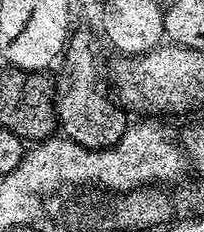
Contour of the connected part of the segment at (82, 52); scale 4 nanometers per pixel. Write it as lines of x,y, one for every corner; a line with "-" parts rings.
75,30
67,42
61,67
58,79
56,75
56,123
61,134
74,143
97,151
116,145
116,141
124,137
128,115
108,90
108,71
102,68
97,41
86,31

